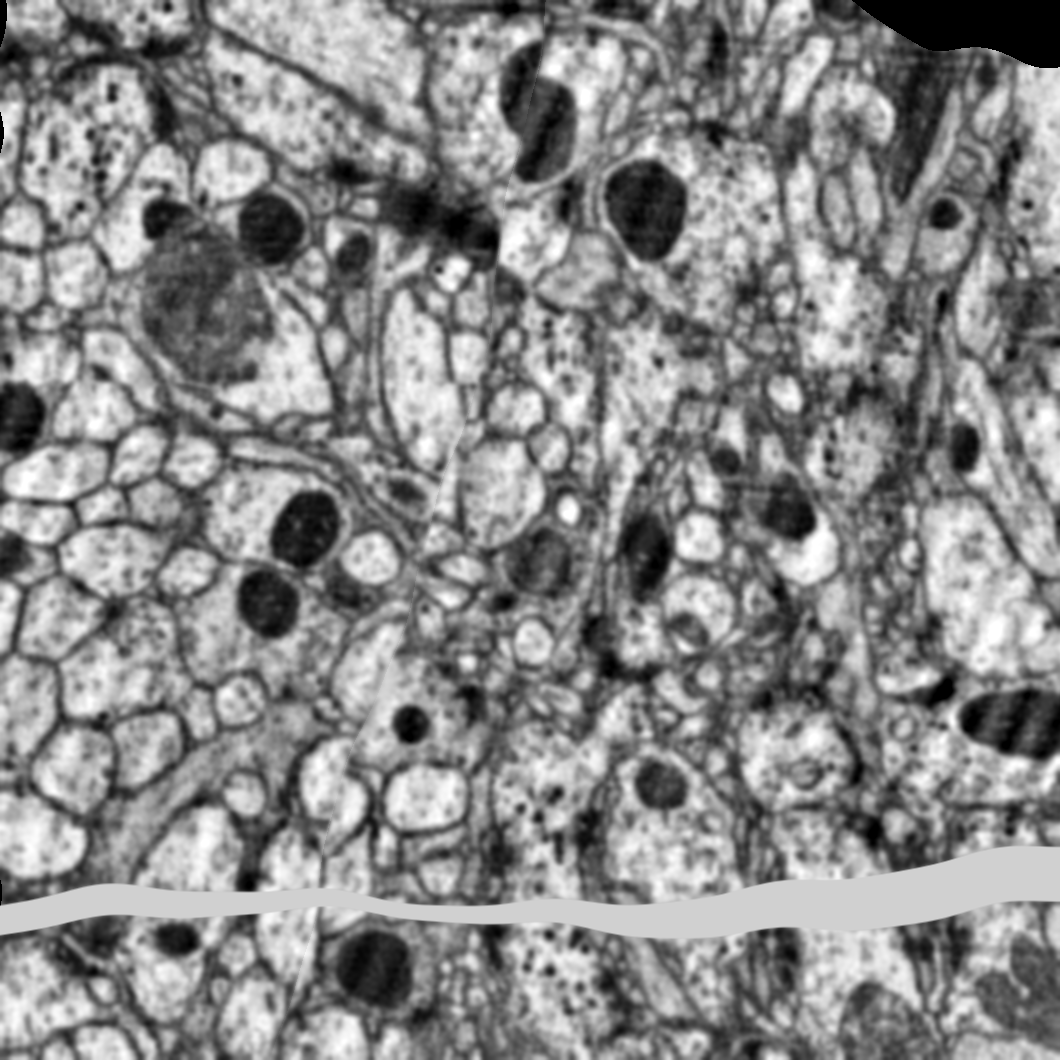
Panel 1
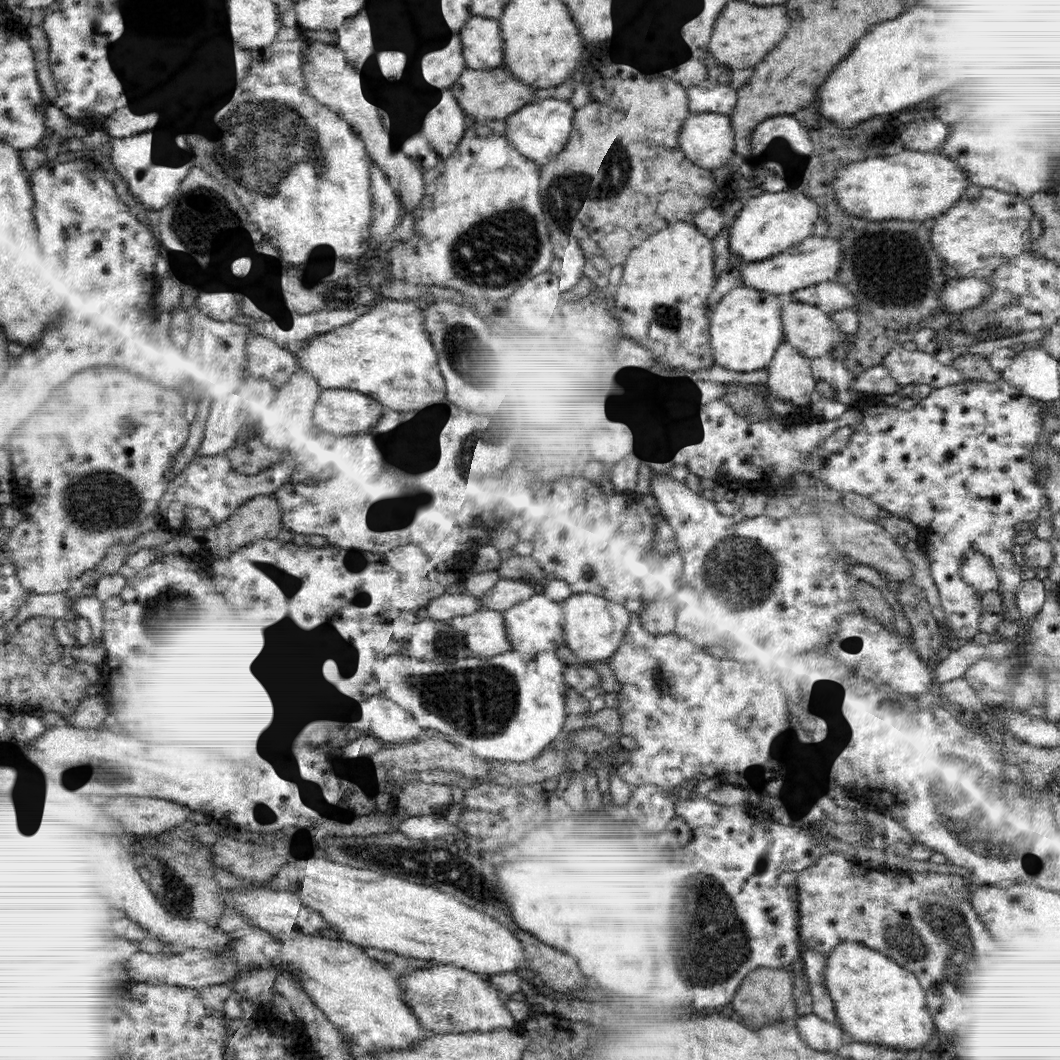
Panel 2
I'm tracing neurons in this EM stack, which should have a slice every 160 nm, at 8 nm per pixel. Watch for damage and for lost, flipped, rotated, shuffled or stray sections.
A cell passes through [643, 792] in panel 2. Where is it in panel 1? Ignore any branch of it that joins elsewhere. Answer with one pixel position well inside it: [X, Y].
[894, 676]

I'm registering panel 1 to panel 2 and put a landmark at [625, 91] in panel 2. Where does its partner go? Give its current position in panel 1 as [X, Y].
[149, 643]

